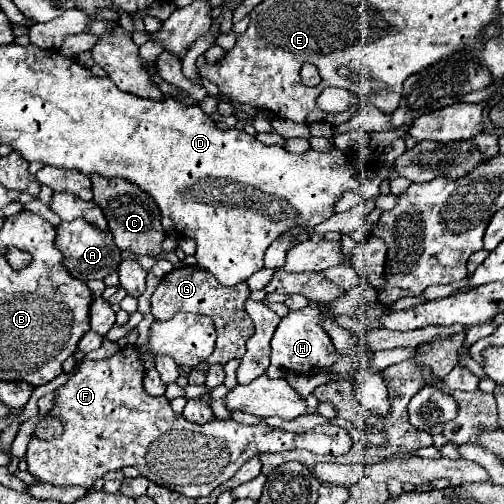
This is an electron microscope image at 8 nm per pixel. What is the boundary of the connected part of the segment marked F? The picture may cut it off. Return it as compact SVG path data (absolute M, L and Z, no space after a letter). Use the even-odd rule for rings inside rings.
M124 347L116 355L102 359L102 361L82 361L78 371L70 377L70 381L56 391L56 407L50 411L52 415L60 415L64 421L62 437L54 441L40 441L30 439L26 451L28 473L32 473L40 483L50 483L58 487L80 485L90 489L96 479L102 479L110 471L118 471L126 465L132 465L144 475L146 479L154 481L156 485L168 487L178 491L186 497L198 499L208 497L218 485L226 483L244 463L260 453L282 453L292 449L308 449L320 455L344 455L352 447L352 437L346 429L326 423L308 433L290 433L284 429L272 429L266 423L258 425L240 425L232 419L212 419L212 423L192 423L182 415L174 413L166 397L152 397L144 391L144 355L136 347Z

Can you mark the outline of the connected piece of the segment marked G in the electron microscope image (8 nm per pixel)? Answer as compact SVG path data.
M180 267L174 269L172 273L168 273L158 289L152 295L152 315L158 321L168 321L172 319L176 313L180 311L194 311L200 315L208 315L214 319L216 331L218 331L218 339L216 339L216 349L214 353L205 360L208 365L214 363L226 363L230 359L240 359L246 351L246 341L250 339L254 327L252 321L248 319L246 311L244 311L244 299L248 299L250 289L246 283L238 283L234 287L224 287L218 283L216 277L212 277L208 271L200 269L200 267Z

